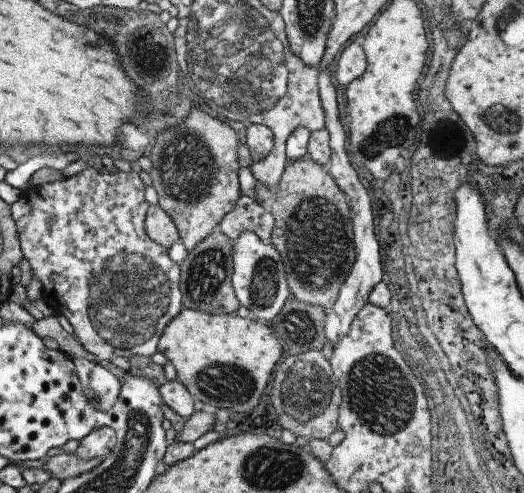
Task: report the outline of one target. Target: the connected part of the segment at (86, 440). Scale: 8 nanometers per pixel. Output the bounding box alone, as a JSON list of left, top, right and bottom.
[73,427,116,461]

